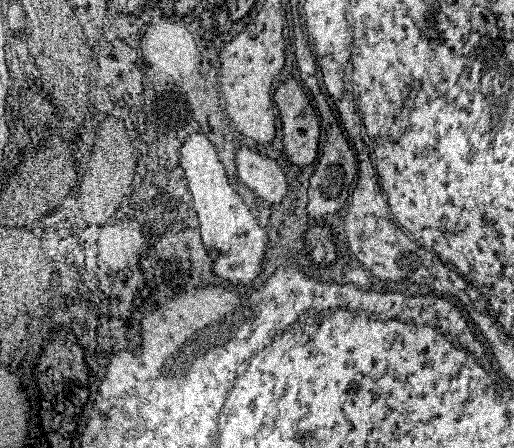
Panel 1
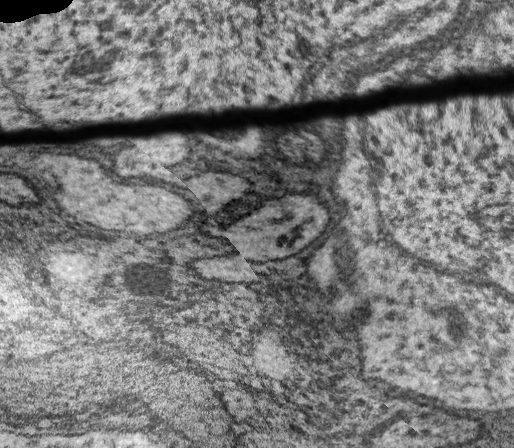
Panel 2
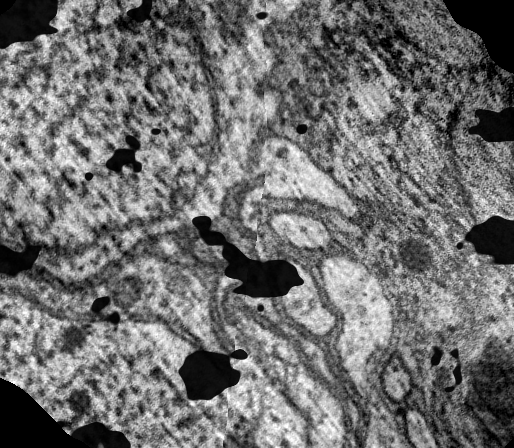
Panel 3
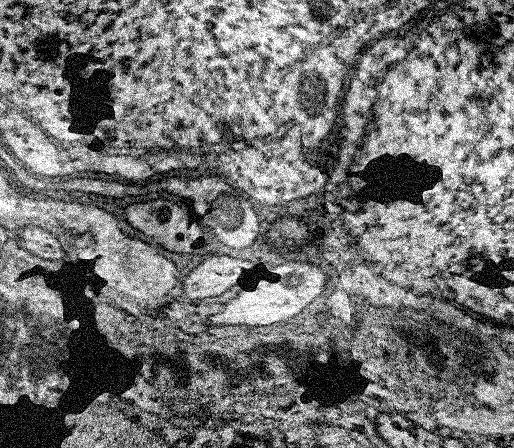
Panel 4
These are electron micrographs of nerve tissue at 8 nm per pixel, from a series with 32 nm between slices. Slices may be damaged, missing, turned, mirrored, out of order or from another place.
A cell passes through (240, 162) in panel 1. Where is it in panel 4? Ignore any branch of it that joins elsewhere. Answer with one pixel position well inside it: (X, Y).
(212, 279)

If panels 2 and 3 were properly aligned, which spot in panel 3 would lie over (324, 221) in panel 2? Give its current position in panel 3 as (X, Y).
(252, 196)

